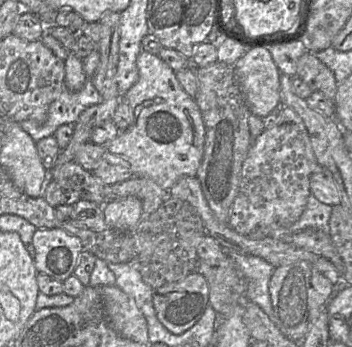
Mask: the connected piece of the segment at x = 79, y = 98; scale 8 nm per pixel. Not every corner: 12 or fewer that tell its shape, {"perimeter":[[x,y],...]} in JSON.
{"perimeter":[[98,50],[82,60],[83,88],[64,85],[45,123],[19,123],[35,142],[75,124],[84,110],[101,103],[94,86]]}

